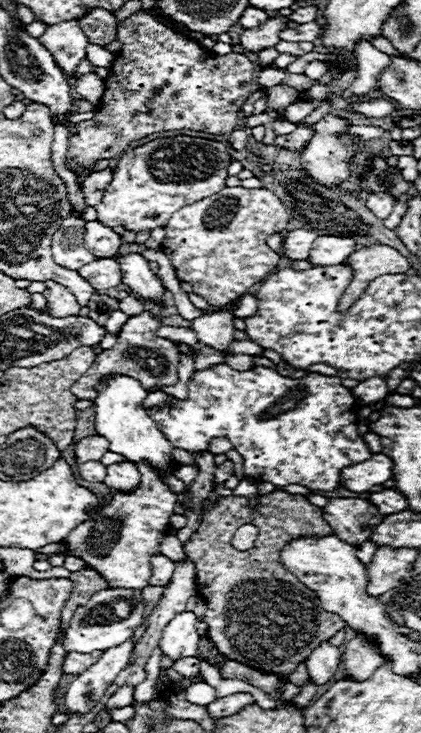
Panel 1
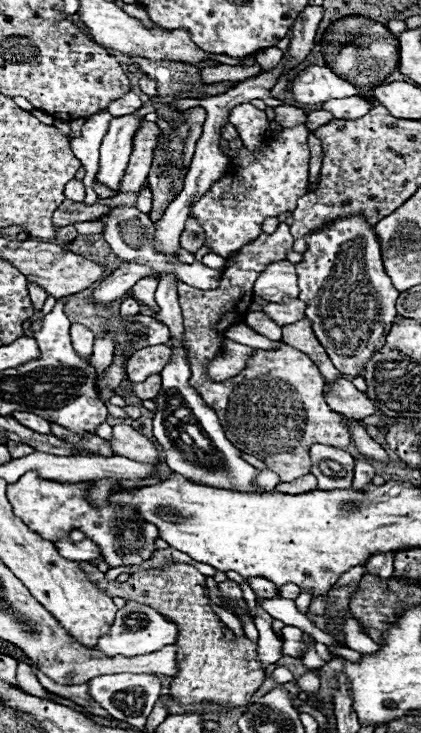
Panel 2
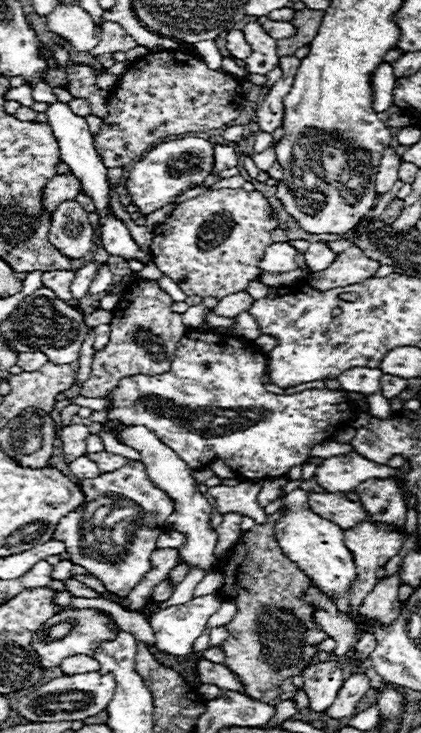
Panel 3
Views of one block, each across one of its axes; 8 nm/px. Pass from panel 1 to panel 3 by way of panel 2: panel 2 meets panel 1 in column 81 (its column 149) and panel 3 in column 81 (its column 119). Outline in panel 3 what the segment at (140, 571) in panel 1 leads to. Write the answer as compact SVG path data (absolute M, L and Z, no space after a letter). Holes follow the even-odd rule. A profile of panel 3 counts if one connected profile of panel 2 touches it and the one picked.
M128 462L112 474L100 474L96 478L82 480L82 492L86 496L84 506L80 506L80 510L74 510L58 522L54 538L66 542L66 552L70 554L70 560L74 564L86 568L88 574L98 578L108 592L124 598L150 572L150 554L156 550L156 542L152 536L156 536L156 532L162 532L164 520L172 514L172 500L168 498L168 494L164 494L164 490L152 484L140 462ZM138 528L144 528L148 534L142 536L142 542L138 540Z

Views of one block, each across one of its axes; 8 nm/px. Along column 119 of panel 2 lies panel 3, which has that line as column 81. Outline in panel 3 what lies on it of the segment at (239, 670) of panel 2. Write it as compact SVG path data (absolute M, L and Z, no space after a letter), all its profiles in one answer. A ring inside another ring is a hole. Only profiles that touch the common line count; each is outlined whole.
M68 578L64 584L68 586L68 590L70 590L74 596L82 596L82 598L98 598L98 592L96 592L96 590L88 588L86 584L82 584L82 582L74 580L74 578Z

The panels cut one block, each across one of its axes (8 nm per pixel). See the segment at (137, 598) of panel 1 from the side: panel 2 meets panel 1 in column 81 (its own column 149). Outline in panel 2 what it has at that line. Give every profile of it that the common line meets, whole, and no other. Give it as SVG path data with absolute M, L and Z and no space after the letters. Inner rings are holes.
M128 600L126 606L118 610L108 636L100 638L96 650L104 652L108 656L118 656L118 654L122 654L122 656L140 656L140 654L156 652L162 646L174 644L176 636L178 636L178 628L172 622L168 622L162 614L152 610L150 606L144 606L144 604L138 604L134 600Z

